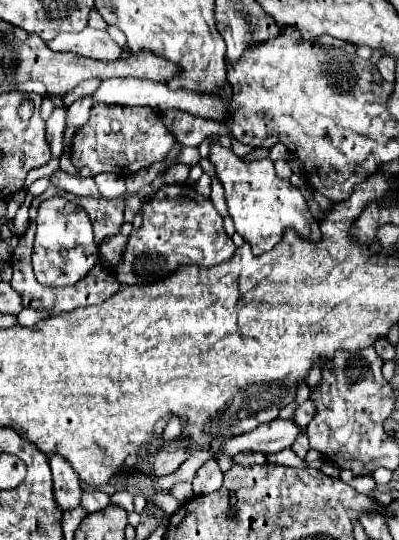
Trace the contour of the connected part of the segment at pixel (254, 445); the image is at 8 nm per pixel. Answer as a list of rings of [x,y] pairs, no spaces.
[[[275,419],[271,423],[257,427],[255,431],[249,431],[249,433],[229,439],[225,443],[225,447],[217,453],[217,457],[221,453],[227,453],[233,457],[239,451],[259,451],[263,455],[277,453],[281,449],[291,447],[299,433],[301,433],[301,429],[291,419]]]

